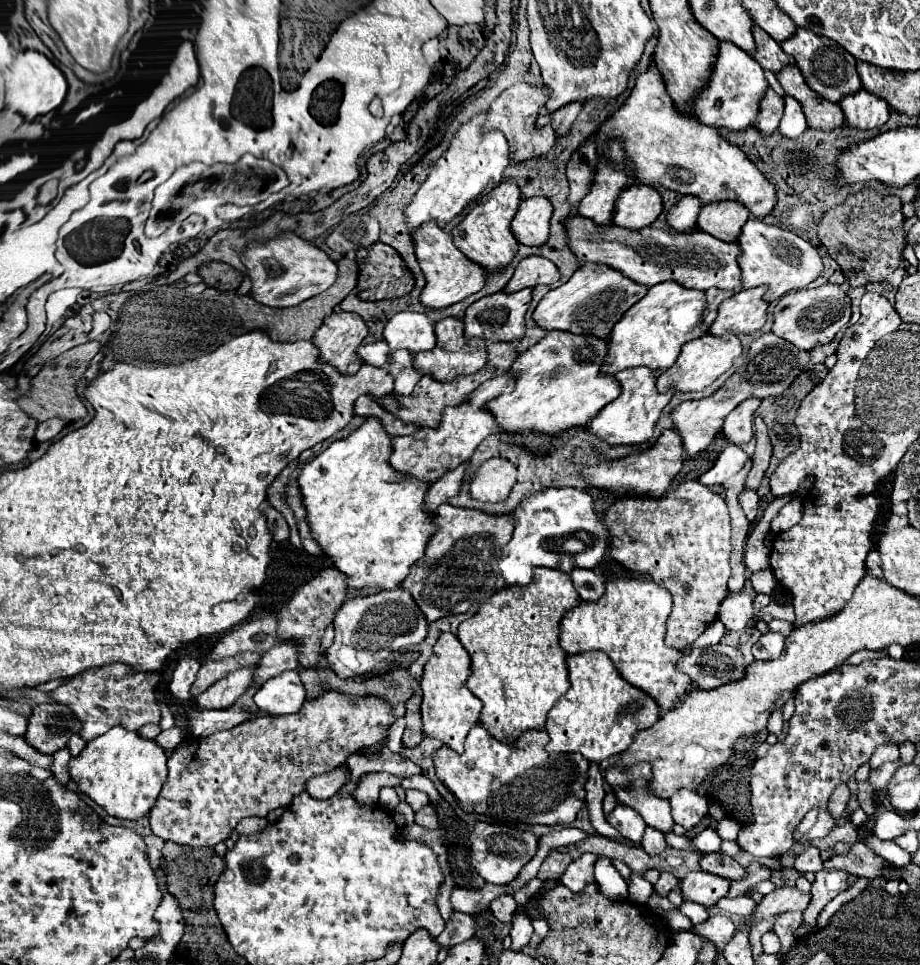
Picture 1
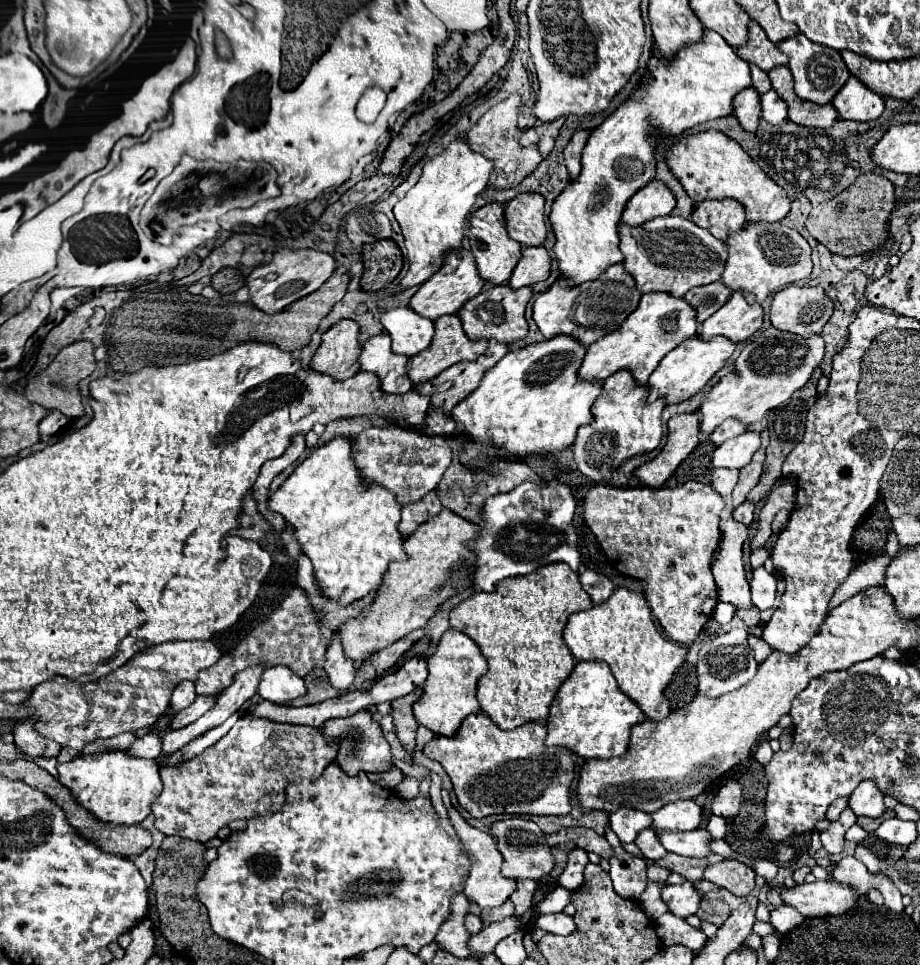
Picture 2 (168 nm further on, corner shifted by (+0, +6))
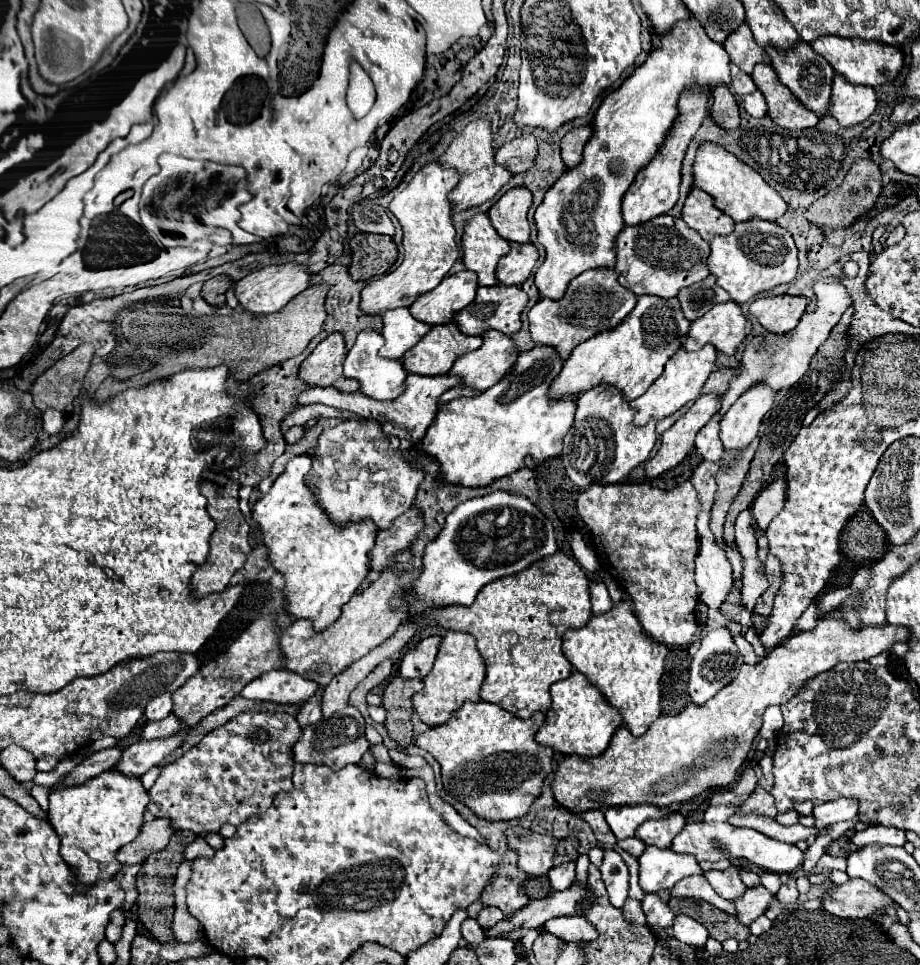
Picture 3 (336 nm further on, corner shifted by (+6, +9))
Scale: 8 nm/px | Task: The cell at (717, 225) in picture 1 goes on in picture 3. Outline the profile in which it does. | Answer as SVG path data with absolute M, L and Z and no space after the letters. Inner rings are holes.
M697 188L689 192L681 218L687 222L689 228L697 230L701 238L707 242L711 242L719 234L729 234L735 228L733 218L721 212L707 192Z

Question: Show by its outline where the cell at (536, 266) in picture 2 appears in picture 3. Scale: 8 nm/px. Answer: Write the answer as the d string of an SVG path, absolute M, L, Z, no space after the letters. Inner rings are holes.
M509 242L509 246L511 246L511 252L505 254L497 264L497 280L507 286L509 284L521 286L531 276L539 260L539 252L531 242L527 244Z

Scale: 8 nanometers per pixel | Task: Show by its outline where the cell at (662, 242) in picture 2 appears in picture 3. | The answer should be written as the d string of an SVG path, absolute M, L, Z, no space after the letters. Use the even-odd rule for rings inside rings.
M663 214L659 218L643 222L641 226L625 226L619 232L615 244L615 270L619 274L619 282L637 296L653 294L659 298L673 298L681 288L697 284L709 276L709 242L693 232L681 218Z

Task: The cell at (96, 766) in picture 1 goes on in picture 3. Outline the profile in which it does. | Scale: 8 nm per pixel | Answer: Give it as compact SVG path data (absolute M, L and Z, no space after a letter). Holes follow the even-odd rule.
M113 768L105 770L101 776L93 780L87 780L85 784L77 784L73 788L55 788L49 794L49 824L61 838L63 860L77 872L77 886L83 888L97 882L99 878L113 878L121 870L121 864L115 860L115 852L139 834L147 804L149 794L143 788L141 778L125 776L121 772L115 772Z

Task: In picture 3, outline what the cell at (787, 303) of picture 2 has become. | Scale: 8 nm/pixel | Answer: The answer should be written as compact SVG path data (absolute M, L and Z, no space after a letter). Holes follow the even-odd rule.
M761 296L749 306L749 312L761 322L765 330L785 334L799 324L809 302L811 300L805 296Z

